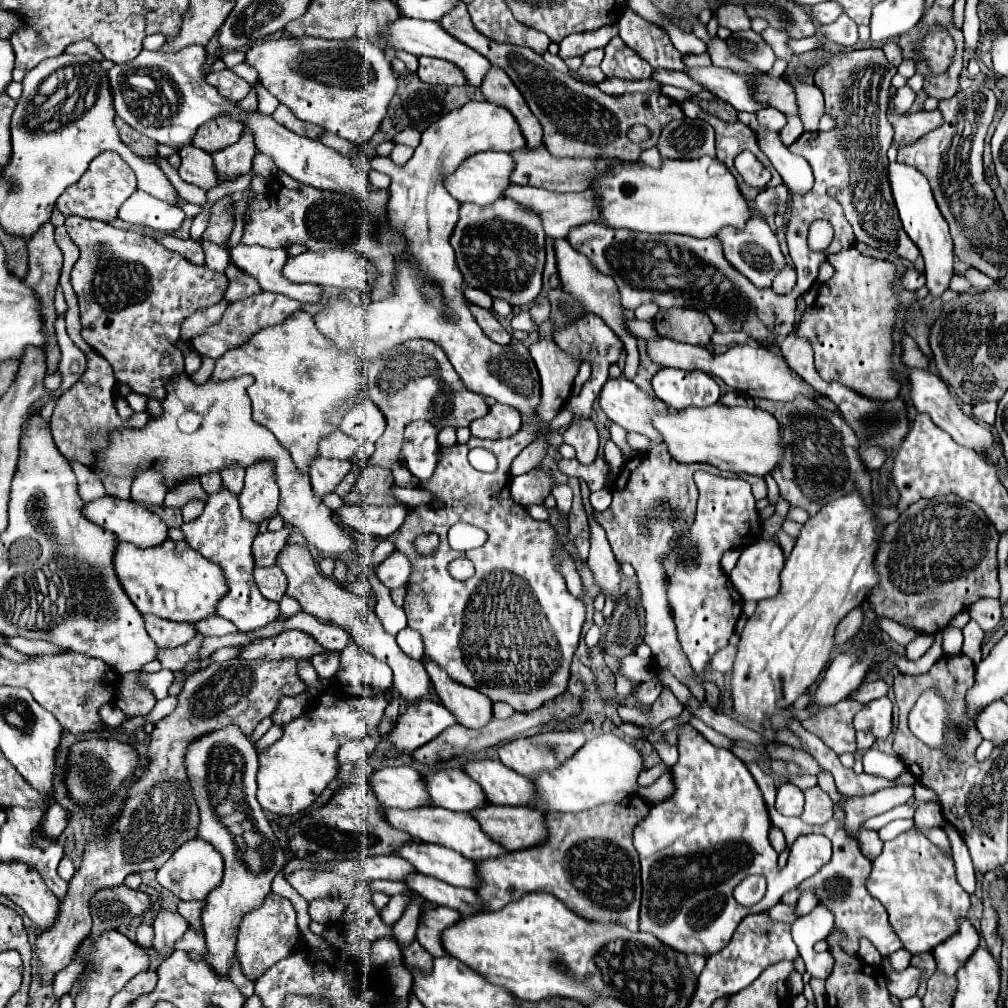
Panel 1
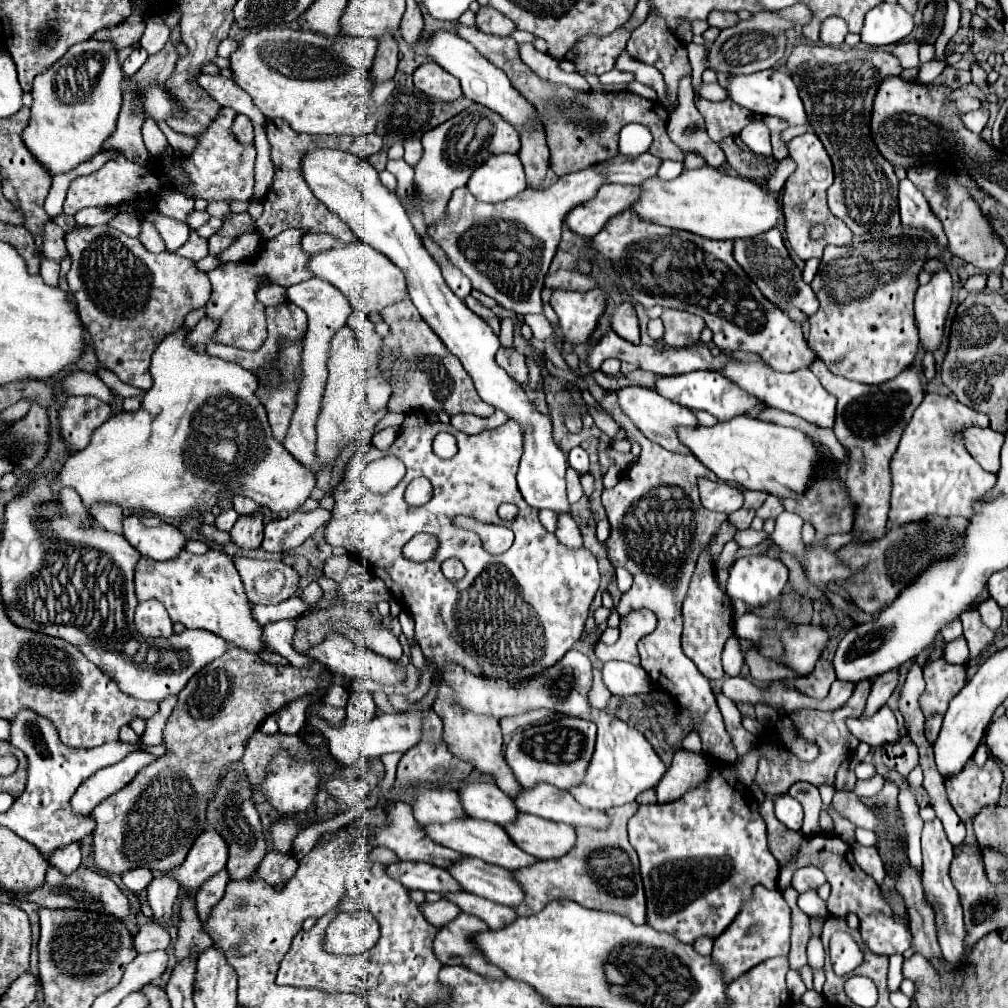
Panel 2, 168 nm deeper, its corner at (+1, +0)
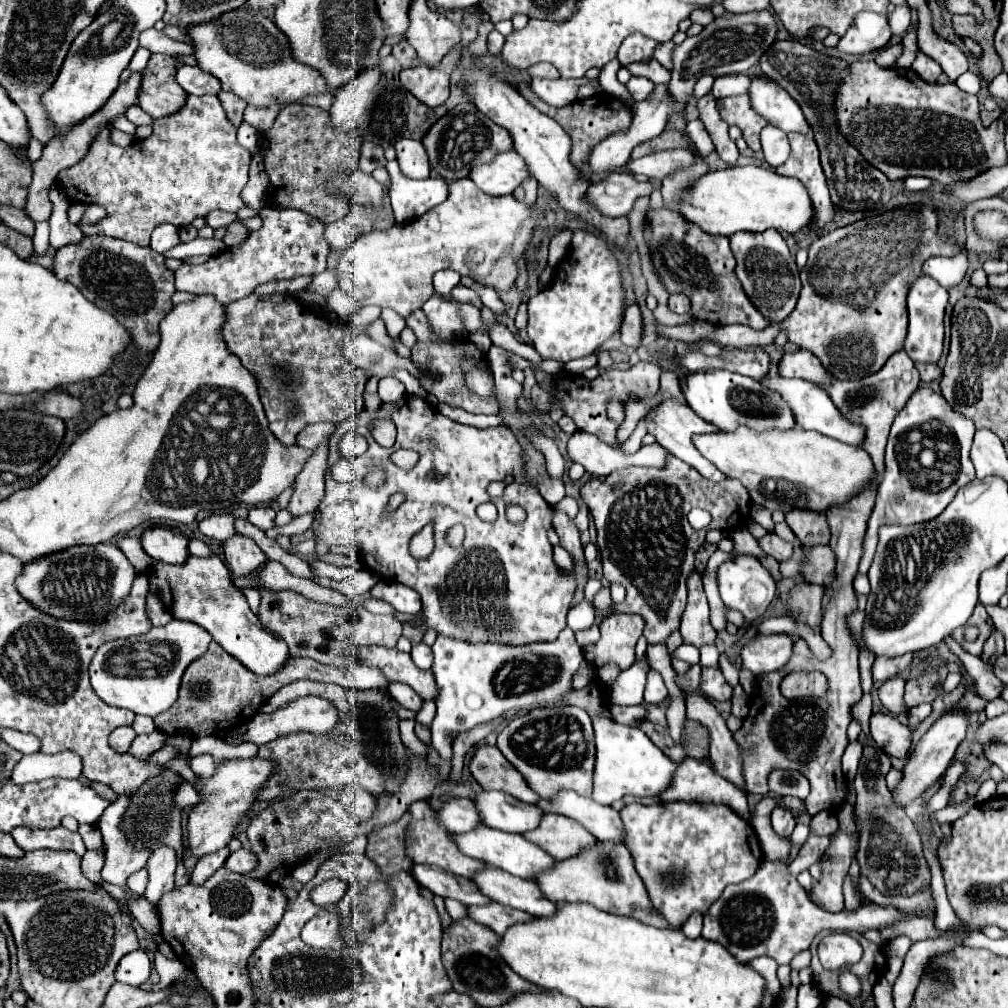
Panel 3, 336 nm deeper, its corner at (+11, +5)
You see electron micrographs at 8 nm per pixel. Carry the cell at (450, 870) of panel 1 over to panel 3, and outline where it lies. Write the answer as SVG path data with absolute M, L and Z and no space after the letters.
M486 865L474 873L472 881L490 901L522 909L534 917L546 917L556 911L556 903L548 901L532 879L518 879L498 867Z

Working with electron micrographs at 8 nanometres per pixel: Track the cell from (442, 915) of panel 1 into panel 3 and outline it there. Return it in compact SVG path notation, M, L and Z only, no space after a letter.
M470 917L452 921L442 935L442 963L450 975L450 981L454 983L454 991L474 995L474 999L486 1007L504 1003L510 995L516 995L516 991L538 991L536 985L518 977L500 959L500 955L494 951L498 939L500 937L492 929L472 921Z

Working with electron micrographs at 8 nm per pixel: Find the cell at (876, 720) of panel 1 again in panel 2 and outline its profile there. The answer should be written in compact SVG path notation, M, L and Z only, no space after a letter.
M882 706L868 720L860 720L860 718L848 720L848 728L858 740L868 742L870 746L880 746L886 742L898 742L898 738L900 738L896 716L892 714L892 710L888 706Z

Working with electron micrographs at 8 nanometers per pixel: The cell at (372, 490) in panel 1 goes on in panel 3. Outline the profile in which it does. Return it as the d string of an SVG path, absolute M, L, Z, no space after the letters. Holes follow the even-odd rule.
M412 395L400 397L396 403L384 403L376 411L376 417L384 417L394 421L398 429L398 437L392 449L380 447L368 427L370 421L374 419L370 413L362 411L360 415L352 417L350 421L342 423L336 427L332 439L330 439L330 453L328 453L328 471L326 471L326 495L318 507L320 513L320 539L330 547L330 545L344 545L344 547L356 547L362 551L364 559L364 569L382 575L384 579L392 579L396 583L402 583L406 587L412 587L420 597L422 597L422 613L416 623L420 629L434 629L436 633L454 637L458 641L468 641L468 643L502 643L502 645L512 645L512 647L522 647L528 643L544 643L544 641L554 641L558 639L558 633L566 627L566 613L572 605L578 581L576 573L564 573L558 569L558 565L552 559L552 545L546 537L546 523L550 521L550 505L542 499L542 495L534 495L534 491L526 491L526 487L518 487L518 475L516 471L522 471L522 459L518 459L520 445L516 437L512 435L510 429L506 427L488 427L488 429L476 429L470 425L460 425L454 423L452 419L444 417L438 413L434 405L430 405L426 399L418 399ZM364 429L364 437L370 443L370 449L362 455L352 459L356 477L352 483L340 483L332 479L332 465L342 459L342 451L338 447L340 437L346 431L360 431ZM398 449L410 449L420 453L420 461L412 469L400 469L390 461L390 455ZM374 461L382 461L382 465L388 471L388 481L380 489L368 489L364 485L364 475L368 465ZM508 475L514 475L514 481L506 485L504 497L492 501L486 493L486 485L492 481L504 481ZM396 491L406 493L406 501L396 509L388 511L388 497ZM492 501L498 507L498 519L494 523L484 523L476 515L476 507L480 503ZM508 503L520 505L526 509L526 521L520 525L512 525L504 517L504 509ZM434 521L434 551L426 559L416 559L410 553L410 539L426 525ZM462 523L466 527L466 539L462 547L452 549L446 545L444 535L446 531Z

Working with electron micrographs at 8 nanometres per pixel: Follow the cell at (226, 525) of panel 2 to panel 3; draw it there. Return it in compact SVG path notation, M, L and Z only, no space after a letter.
M210 515L204 521L200 521L200 531L206 537L226 541L230 535L234 535L234 517L232 515Z

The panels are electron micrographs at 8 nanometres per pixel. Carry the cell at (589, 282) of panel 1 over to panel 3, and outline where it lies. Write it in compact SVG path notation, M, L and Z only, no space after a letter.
M636 303L628 305L624 311L624 321L620 325L620 339L624 345L628 347L638 347L640 341L640 331L642 331L642 317L640 317L640 309Z

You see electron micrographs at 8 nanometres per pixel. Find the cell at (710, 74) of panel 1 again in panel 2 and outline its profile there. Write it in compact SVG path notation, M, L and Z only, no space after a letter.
M764 70L764 72L746 74L746 76L732 76L726 90L730 94L730 100L734 100L736 104L748 108L754 114L760 114L760 116L778 116L784 122L788 122L790 126L806 124L806 112L804 112L800 96L798 96L798 88L794 86L792 78L786 72Z

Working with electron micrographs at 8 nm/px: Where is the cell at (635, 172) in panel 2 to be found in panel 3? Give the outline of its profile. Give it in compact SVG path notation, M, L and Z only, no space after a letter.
M674 149L674 151L656 151L640 159L630 159L626 163L626 169L632 175L644 173L648 177L662 179L670 175L670 171L686 165L690 165L690 153L686 149Z

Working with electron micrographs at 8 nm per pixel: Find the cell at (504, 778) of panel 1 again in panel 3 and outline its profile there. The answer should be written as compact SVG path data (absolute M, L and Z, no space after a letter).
M558 791L554 799L540 799L536 807L544 813L558 813L576 819L600 841L624 843L620 815L612 807L598 805L596 801L574 791Z

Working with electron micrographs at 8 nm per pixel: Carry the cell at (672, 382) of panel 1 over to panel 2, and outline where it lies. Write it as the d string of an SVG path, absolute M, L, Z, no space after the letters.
M688 372L688 374L680 374L680 376L666 376L666 378L660 378L656 382L656 390L664 398L668 398L668 400L672 400L676 404L682 404L682 406L686 406L690 410L706 410L706 412L710 412L712 416L718 418L718 422L732 420L738 414L756 418L764 408L762 400L756 400L754 396L748 396L742 388L738 388L732 380L728 380L720 372Z

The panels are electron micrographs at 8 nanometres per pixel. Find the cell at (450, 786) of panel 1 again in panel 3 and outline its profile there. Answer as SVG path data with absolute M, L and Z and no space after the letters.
M482 791L474 797L474 805L484 825L506 833L526 833L542 817L536 805L522 803L502 791Z

